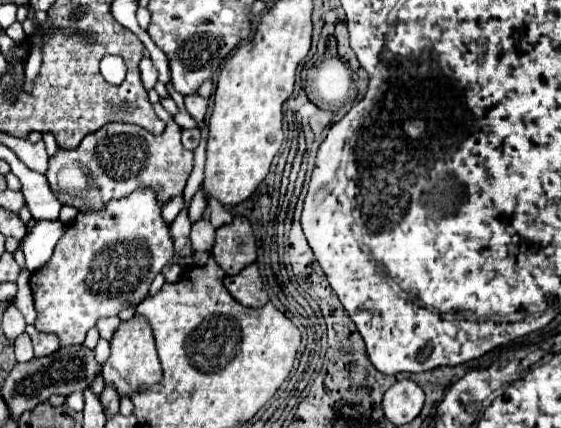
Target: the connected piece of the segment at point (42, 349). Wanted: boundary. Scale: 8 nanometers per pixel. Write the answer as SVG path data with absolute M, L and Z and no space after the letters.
M27 325L26 332L31 335L33 349L35 349L35 355L37 355L37 357L45 357L45 355L49 355L51 351L57 351L59 341L55 341L55 337L35 331L34 325Z

